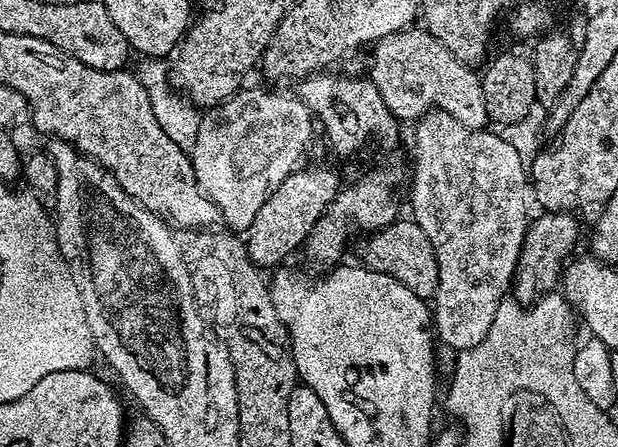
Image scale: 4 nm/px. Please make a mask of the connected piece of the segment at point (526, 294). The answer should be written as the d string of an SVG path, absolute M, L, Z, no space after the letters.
M545 212L540 216L542 218L537 218L534 222L532 219L531 228L525 231L525 239L521 244L521 254L518 256L517 271L511 287L512 297L522 304L532 304L558 289L563 267L574 253L573 245L577 242L578 219L572 213Z

